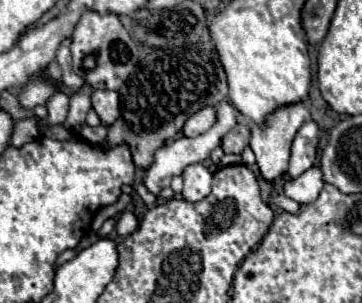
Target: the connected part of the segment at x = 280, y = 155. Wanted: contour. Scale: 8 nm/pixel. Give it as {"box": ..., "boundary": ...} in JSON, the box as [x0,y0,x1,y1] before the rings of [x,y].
{"box":[251,102,307,182],"boundary":[[[301,102],[273,112],[267,120],[267,126],[251,128],[251,150],[255,152],[263,180],[271,182],[287,172],[291,142],[307,118],[307,106]]]}

